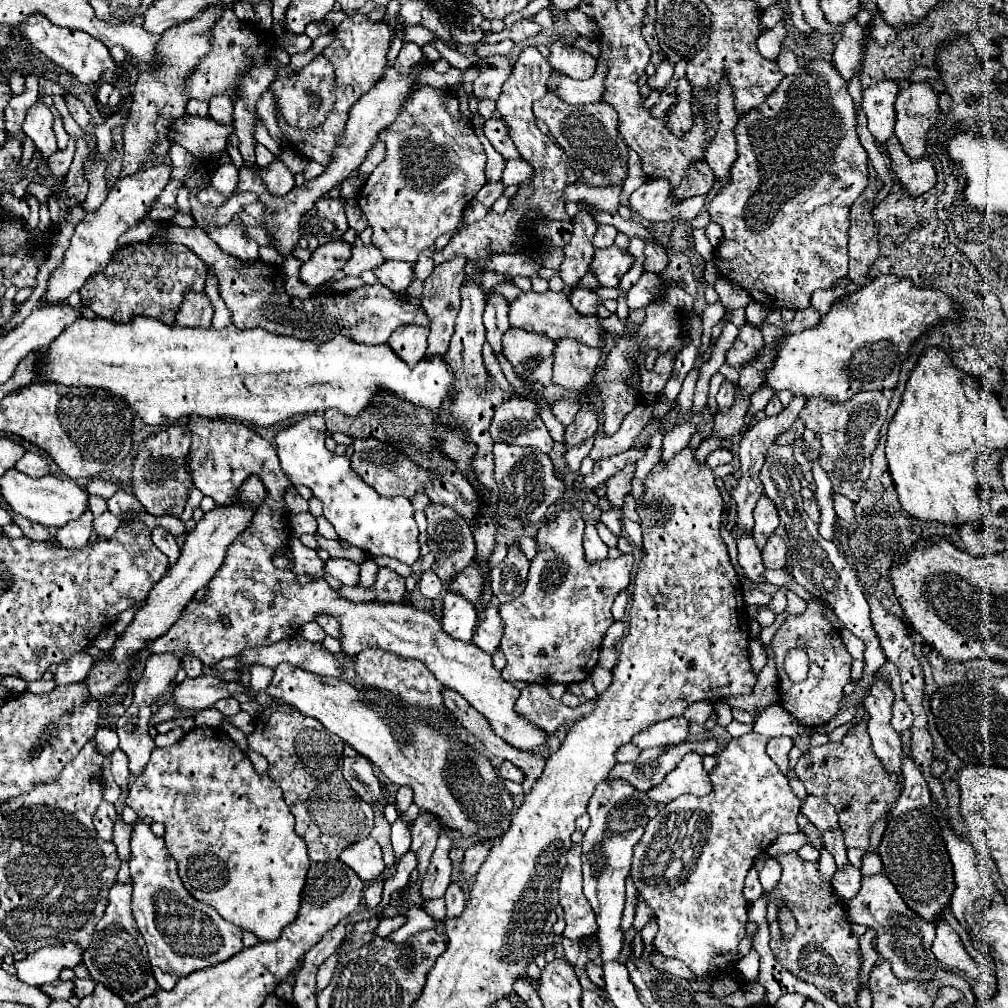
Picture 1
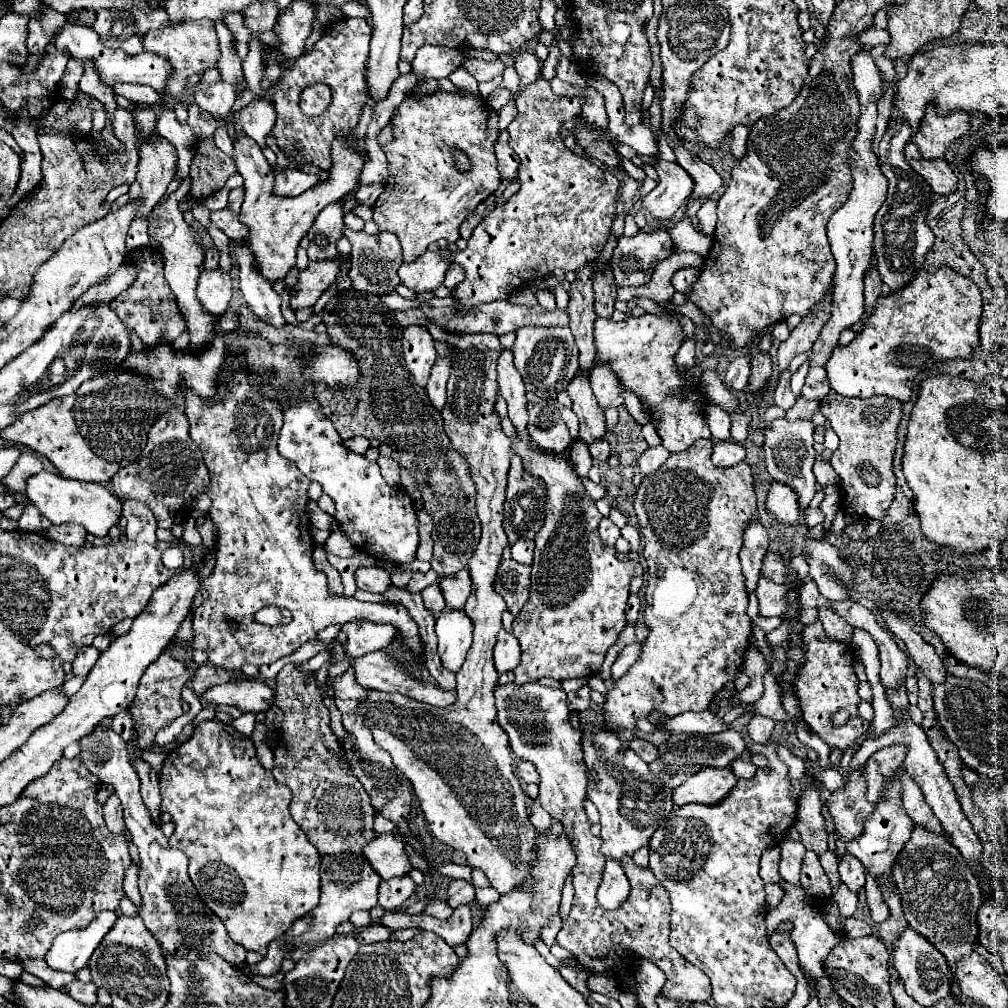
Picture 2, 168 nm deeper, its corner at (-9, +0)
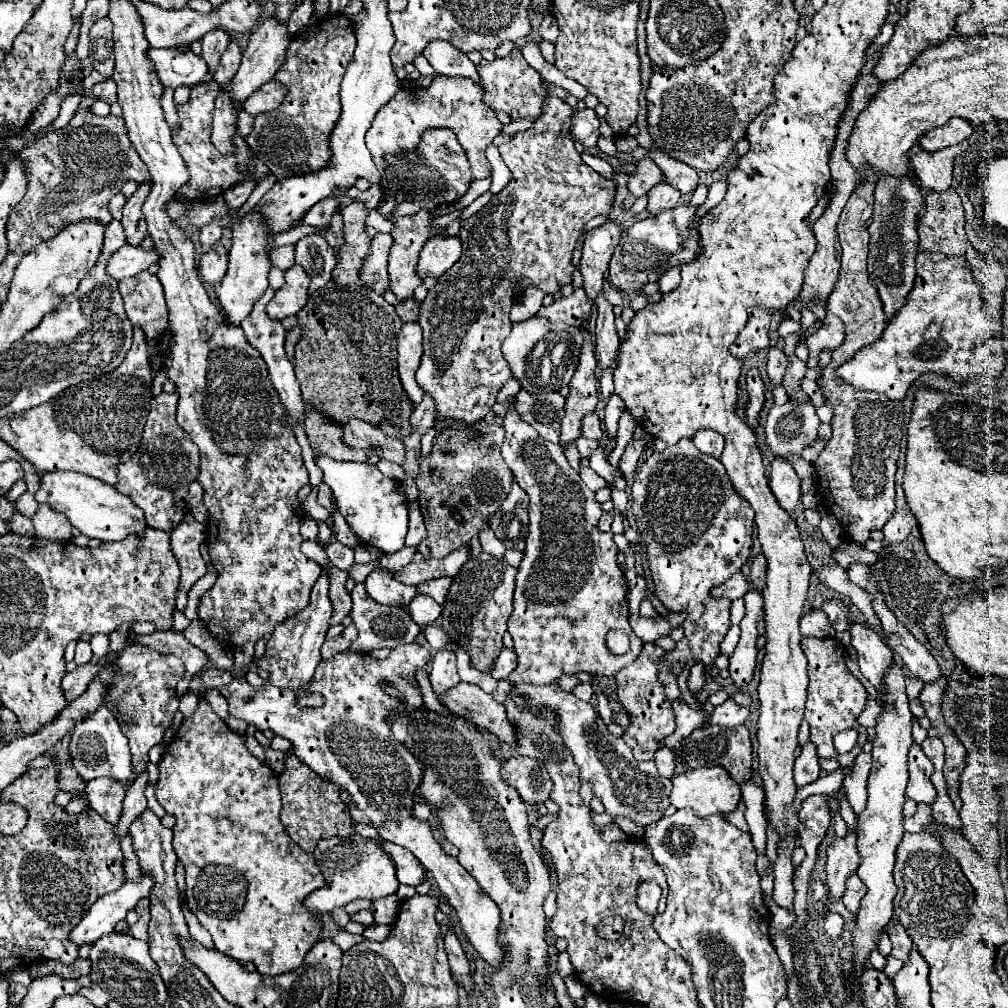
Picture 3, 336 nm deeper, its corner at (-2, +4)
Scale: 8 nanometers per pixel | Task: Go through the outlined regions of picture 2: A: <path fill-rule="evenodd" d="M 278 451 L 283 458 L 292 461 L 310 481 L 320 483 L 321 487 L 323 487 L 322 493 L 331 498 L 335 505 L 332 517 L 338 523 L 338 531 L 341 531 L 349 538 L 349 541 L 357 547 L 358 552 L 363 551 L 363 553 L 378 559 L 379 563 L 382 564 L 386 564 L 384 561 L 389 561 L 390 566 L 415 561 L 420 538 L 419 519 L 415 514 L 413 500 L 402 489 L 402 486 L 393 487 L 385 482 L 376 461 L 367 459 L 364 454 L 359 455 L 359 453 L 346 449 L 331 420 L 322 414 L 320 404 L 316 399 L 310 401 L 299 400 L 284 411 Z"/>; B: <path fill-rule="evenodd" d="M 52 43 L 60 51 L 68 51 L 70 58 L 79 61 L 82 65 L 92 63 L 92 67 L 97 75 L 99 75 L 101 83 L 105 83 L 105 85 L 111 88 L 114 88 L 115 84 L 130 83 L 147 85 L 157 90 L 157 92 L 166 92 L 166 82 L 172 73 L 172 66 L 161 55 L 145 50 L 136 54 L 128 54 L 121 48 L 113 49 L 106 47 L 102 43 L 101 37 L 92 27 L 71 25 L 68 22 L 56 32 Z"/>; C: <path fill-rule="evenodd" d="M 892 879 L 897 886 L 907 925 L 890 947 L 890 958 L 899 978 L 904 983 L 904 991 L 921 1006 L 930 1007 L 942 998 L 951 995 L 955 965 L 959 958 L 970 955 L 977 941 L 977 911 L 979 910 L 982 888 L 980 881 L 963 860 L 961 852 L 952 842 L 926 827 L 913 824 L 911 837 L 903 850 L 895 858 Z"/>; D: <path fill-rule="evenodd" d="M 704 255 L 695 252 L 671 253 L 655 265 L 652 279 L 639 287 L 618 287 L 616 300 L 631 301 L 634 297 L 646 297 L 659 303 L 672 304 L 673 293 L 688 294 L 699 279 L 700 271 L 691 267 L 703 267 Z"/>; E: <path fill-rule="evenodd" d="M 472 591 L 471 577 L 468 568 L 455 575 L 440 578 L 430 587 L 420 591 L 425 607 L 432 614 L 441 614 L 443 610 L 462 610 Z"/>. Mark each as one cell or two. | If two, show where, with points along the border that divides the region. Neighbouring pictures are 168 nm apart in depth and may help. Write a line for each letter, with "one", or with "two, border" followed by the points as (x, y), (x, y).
A: one
B: one
C: two, border (908, 923), (943, 955), (952, 972)
D: two, border (690, 267), (687, 265), (676, 269), (671, 275), (670, 284), (676, 291)
E: two, border (439, 579), (439, 588), (442, 591), (443, 601), (447, 608)

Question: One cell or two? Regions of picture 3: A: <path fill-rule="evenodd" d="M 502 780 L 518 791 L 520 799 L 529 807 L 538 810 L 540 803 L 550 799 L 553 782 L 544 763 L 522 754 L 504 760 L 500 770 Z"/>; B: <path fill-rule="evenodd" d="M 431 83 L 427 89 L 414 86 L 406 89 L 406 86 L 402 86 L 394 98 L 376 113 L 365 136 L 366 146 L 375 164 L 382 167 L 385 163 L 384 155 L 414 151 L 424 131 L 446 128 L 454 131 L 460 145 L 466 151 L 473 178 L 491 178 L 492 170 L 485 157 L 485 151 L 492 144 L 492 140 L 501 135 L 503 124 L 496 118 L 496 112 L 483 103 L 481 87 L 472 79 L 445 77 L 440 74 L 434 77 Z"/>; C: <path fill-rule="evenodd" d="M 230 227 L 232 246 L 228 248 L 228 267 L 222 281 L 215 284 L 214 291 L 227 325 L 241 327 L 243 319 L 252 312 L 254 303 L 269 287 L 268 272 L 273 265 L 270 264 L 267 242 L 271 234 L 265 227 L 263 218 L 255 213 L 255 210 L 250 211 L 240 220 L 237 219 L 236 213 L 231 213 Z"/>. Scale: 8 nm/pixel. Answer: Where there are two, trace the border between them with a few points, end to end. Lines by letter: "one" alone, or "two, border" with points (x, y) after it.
A: one
B: one
C: one

